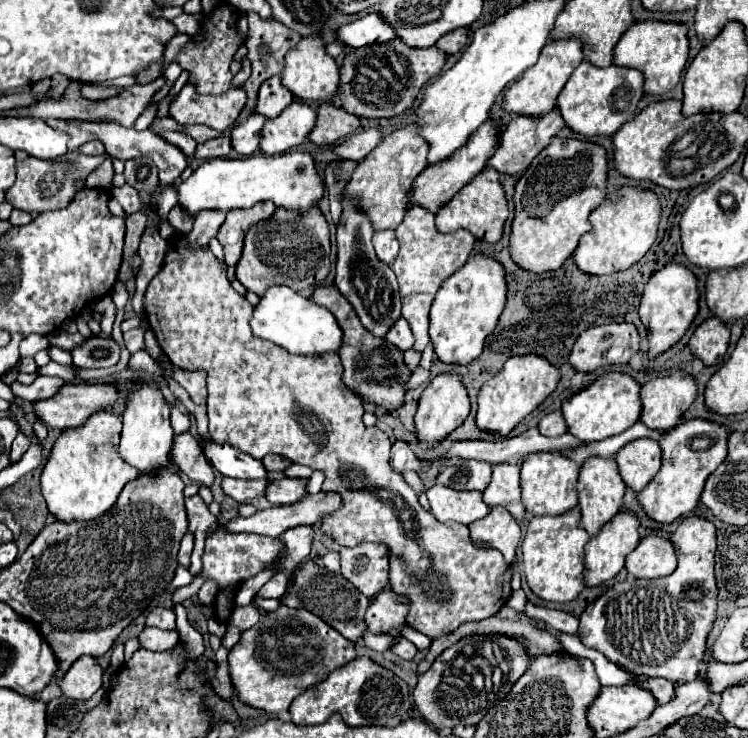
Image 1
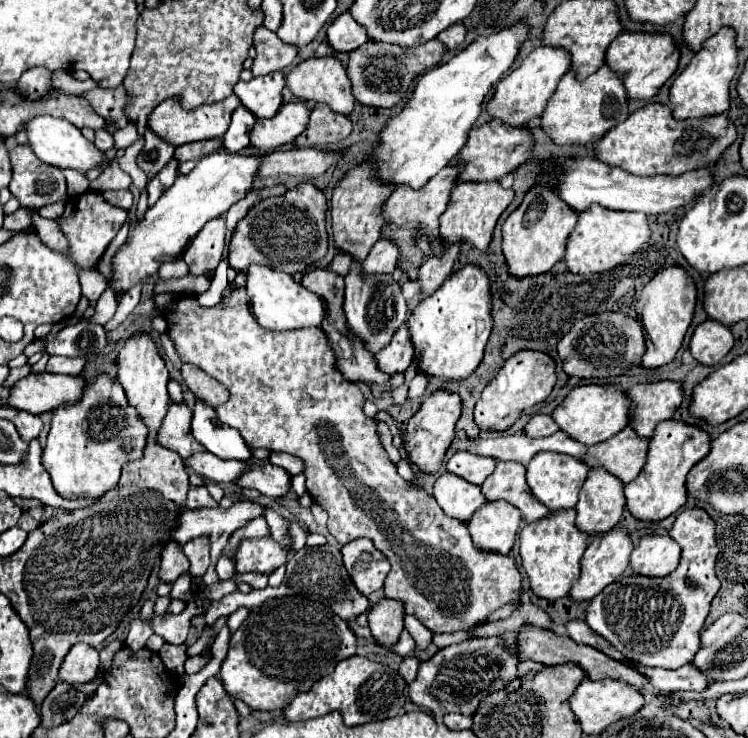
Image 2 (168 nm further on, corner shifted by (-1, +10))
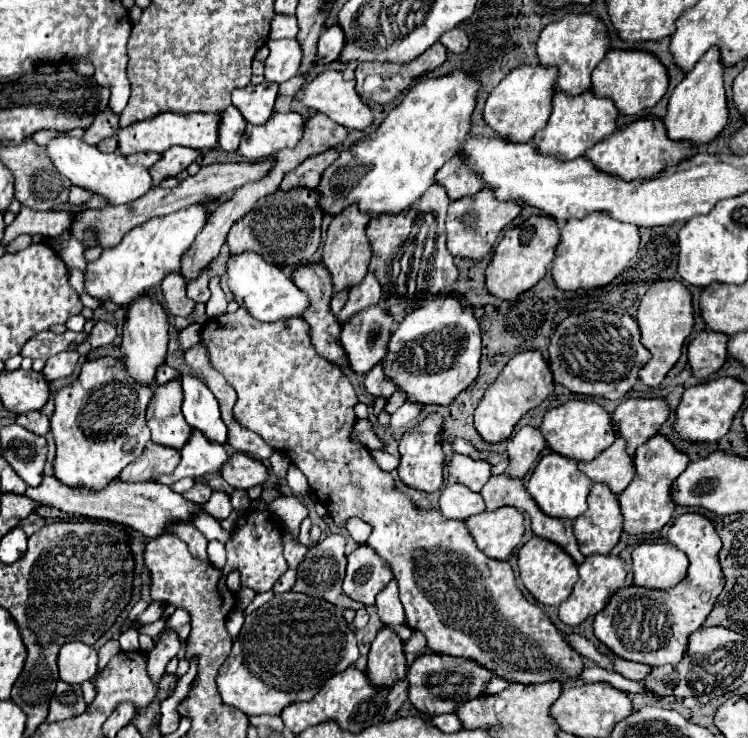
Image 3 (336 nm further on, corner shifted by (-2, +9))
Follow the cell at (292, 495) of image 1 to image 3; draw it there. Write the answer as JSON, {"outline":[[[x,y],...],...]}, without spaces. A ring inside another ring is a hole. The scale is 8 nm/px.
{"outline":[[[234,453],[230,461],[220,469],[220,473],[224,481],[234,489],[250,489],[256,485],[264,485],[270,479],[268,469],[260,461],[250,459],[244,453]]]}

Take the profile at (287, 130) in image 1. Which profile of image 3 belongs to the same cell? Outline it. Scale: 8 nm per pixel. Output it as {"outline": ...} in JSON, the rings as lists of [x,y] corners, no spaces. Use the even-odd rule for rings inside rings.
{"outline":[[[274,113],[264,125],[246,125],[240,153],[248,161],[274,157],[280,149],[294,147],[304,133],[304,119],[300,113]]]}

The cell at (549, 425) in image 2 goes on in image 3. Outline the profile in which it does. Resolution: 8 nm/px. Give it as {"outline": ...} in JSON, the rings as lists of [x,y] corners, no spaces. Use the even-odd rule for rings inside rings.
{"outline":[[[524,425],[520,427],[514,437],[508,441],[508,475],[510,477],[524,477],[530,467],[536,465],[540,451],[546,447],[544,435],[540,433],[538,427]]]}

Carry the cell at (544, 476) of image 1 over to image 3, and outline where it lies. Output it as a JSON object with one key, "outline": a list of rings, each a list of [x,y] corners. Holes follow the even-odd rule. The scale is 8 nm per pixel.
{"outline":[[[550,453],[542,457],[528,481],[528,491],[536,505],[552,517],[566,517],[566,519],[576,519],[586,511],[586,497],[592,487],[592,481],[580,469],[576,467],[576,461],[570,457],[560,457],[560,453]]]}

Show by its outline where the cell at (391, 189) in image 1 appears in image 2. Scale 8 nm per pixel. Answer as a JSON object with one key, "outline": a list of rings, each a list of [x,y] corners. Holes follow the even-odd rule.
{"outline":[[[363,162],[347,172],[347,176],[333,190],[331,198],[331,228],[337,252],[345,252],[357,262],[363,262],[367,258],[367,254],[375,246],[375,240],[381,238],[381,206],[389,198],[389,194],[391,188],[383,188],[383,184],[379,184],[379,180],[371,176],[371,164]]]}

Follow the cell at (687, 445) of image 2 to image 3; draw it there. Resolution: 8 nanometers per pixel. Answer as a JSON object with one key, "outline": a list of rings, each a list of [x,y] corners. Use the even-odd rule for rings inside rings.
{"outline":[[[660,433],[652,439],[648,439],[644,445],[640,445],[640,449],[636,449],[636,455],[634,455],[636,475],[618,497],[622,515],[624,515],[624,531],[626,533],[654,533],[670,521],[674,507],[676,507],[672,501],[672,483],[688,467],[688,463],[690,463],[690,457],[686,453],[678,451]]]}

